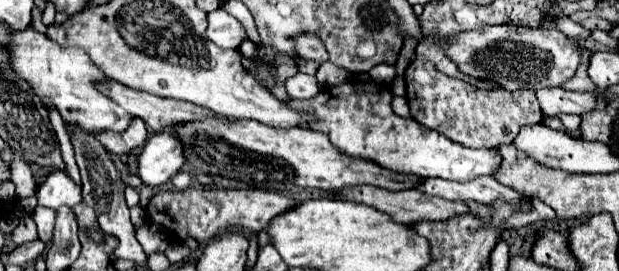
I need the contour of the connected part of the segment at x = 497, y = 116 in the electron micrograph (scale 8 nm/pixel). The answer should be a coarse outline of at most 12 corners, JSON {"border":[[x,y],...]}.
{"border":[[413,59],[413,119],[465,147],[541,121],[535,91],[477,89]]}

